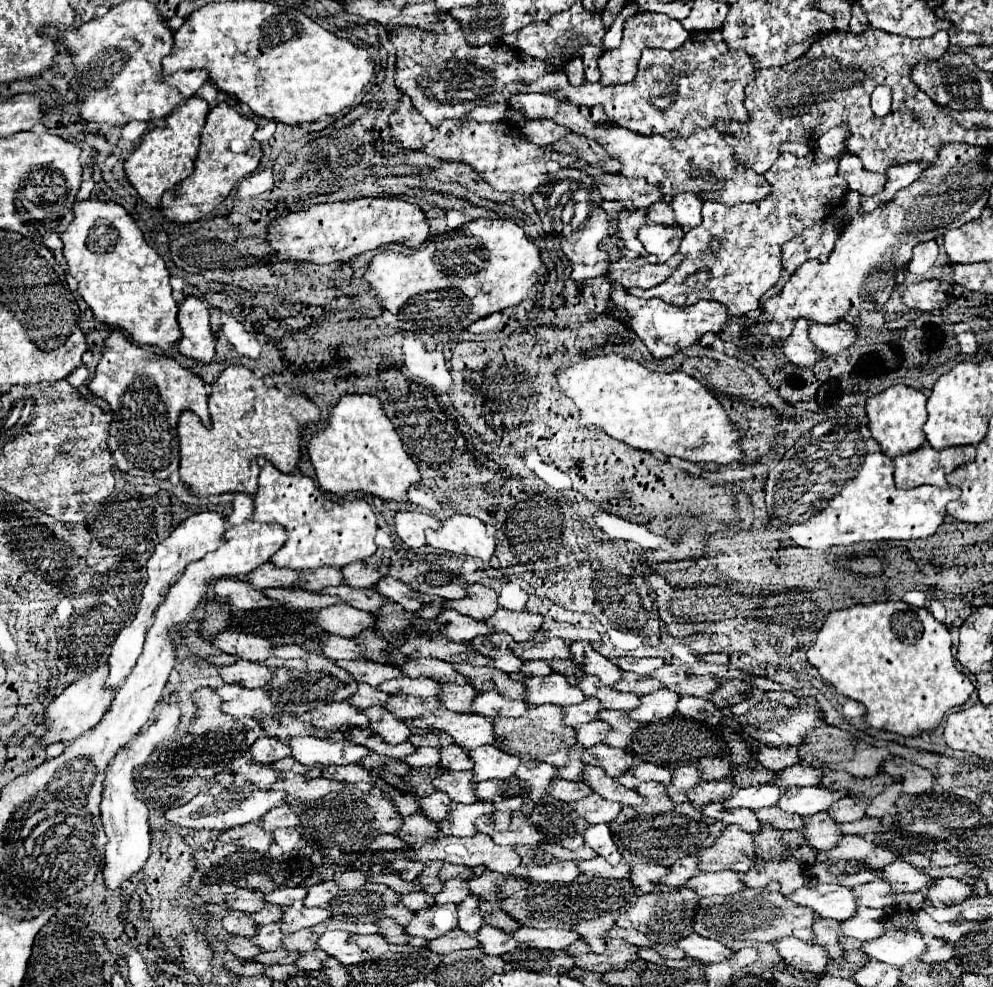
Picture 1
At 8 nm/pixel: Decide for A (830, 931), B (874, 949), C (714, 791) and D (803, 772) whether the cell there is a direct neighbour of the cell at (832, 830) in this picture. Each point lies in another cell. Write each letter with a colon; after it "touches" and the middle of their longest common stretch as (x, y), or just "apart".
A: apart
B: apart
C: apart
D: apart

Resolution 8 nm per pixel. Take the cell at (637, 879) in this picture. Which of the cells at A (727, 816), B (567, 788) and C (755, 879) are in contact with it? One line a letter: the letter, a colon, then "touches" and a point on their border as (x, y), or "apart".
A: apart
B: apart
C: apart

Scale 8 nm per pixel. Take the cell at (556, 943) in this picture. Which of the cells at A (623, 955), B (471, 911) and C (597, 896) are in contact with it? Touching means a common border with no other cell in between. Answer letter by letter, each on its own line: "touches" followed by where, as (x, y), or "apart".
A: touches (570, 943)
B: apart
C: touches (552, 927)

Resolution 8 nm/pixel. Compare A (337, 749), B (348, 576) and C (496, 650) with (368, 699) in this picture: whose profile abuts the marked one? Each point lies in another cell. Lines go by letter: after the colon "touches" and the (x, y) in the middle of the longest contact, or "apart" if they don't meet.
A: apart
B: apart
C: apart

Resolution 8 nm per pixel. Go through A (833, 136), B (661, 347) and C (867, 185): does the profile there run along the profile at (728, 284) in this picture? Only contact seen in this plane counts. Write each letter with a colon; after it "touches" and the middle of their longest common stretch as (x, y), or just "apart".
A: touches (825, 154)
B: touches (683, 305)
C: touches (839, 174)

